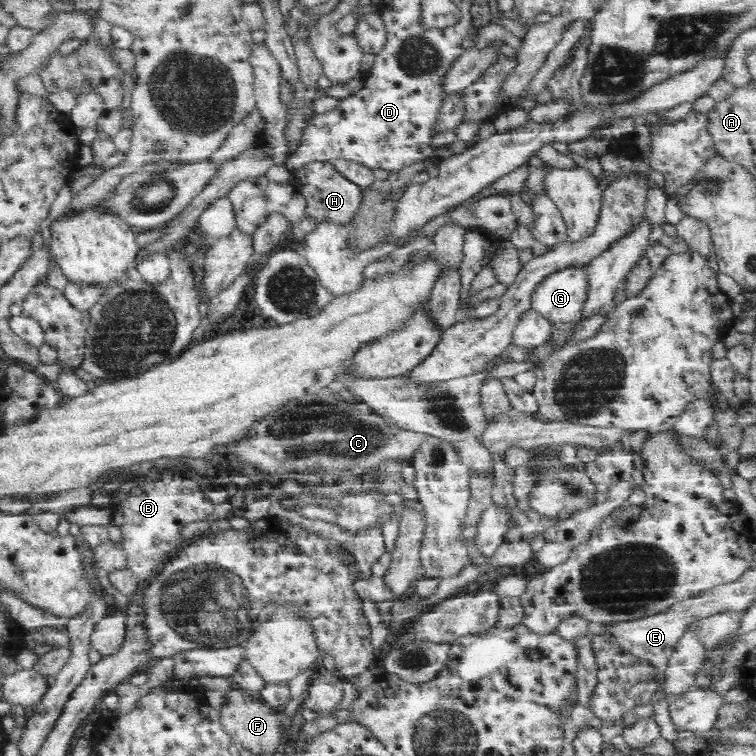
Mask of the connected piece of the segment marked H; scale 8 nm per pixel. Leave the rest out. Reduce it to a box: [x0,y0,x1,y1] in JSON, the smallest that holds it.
[295,161,363,227]

